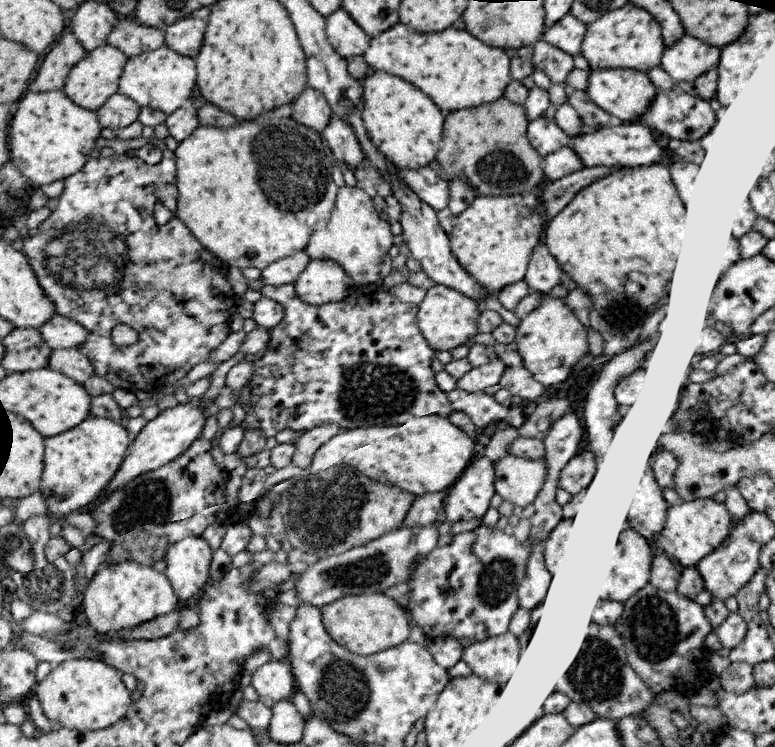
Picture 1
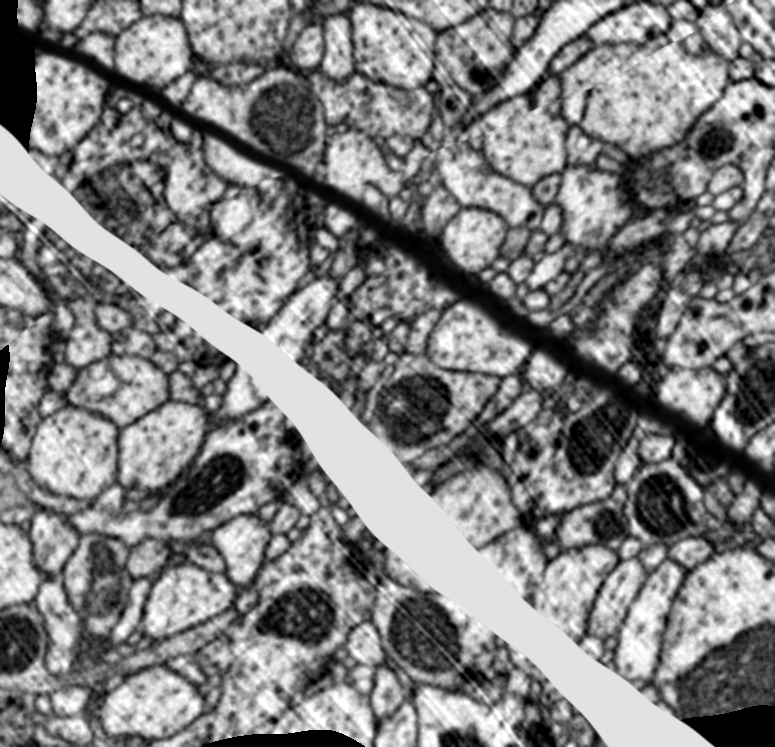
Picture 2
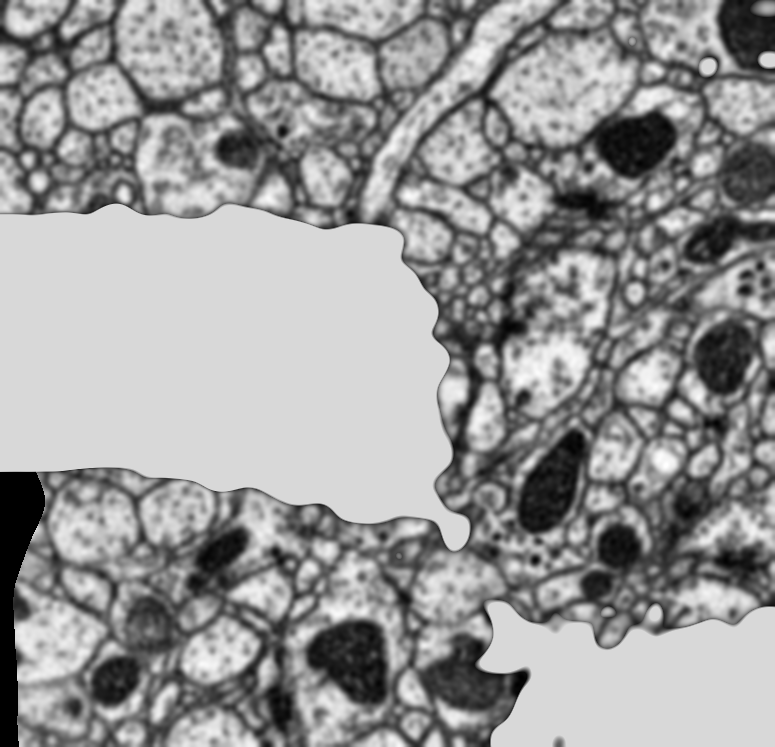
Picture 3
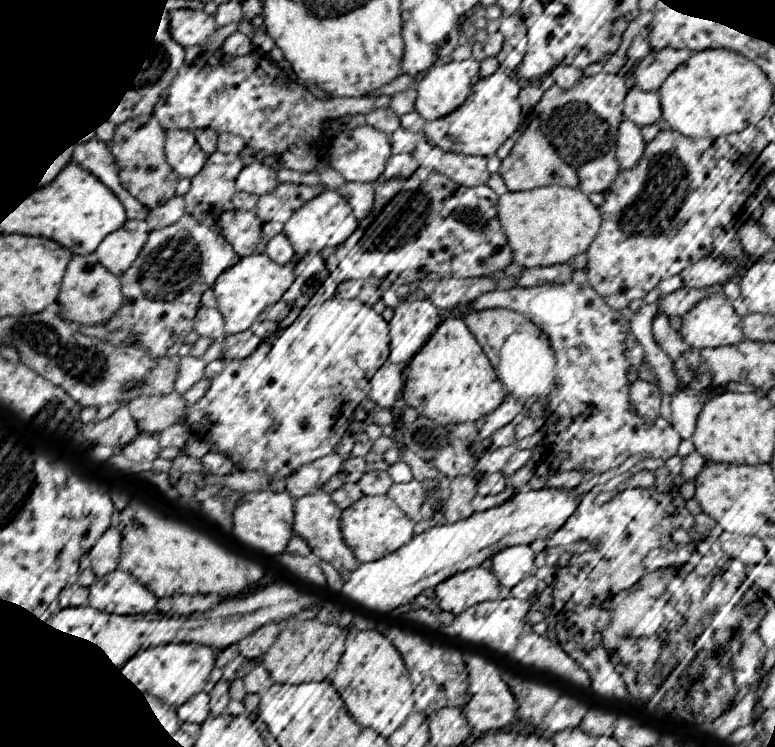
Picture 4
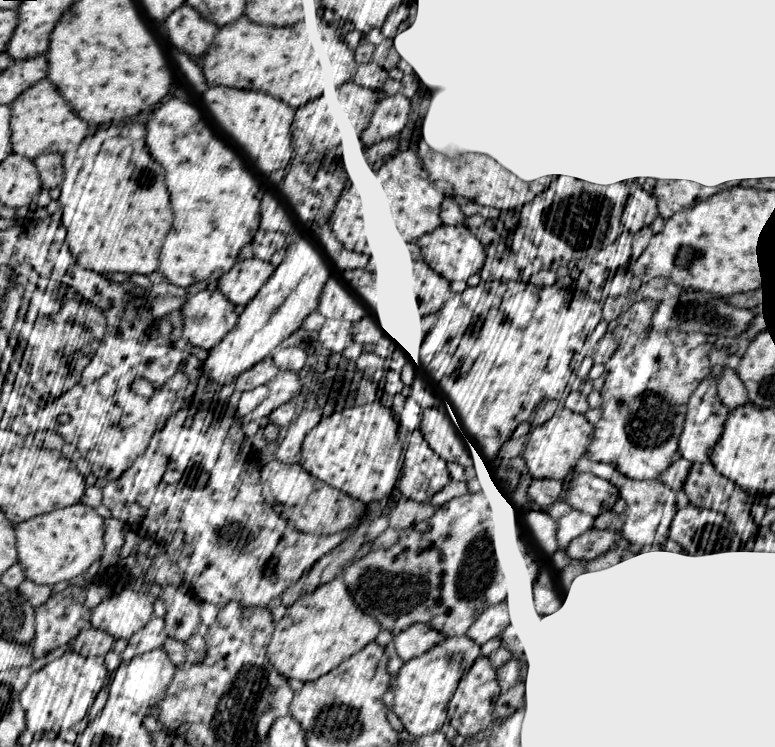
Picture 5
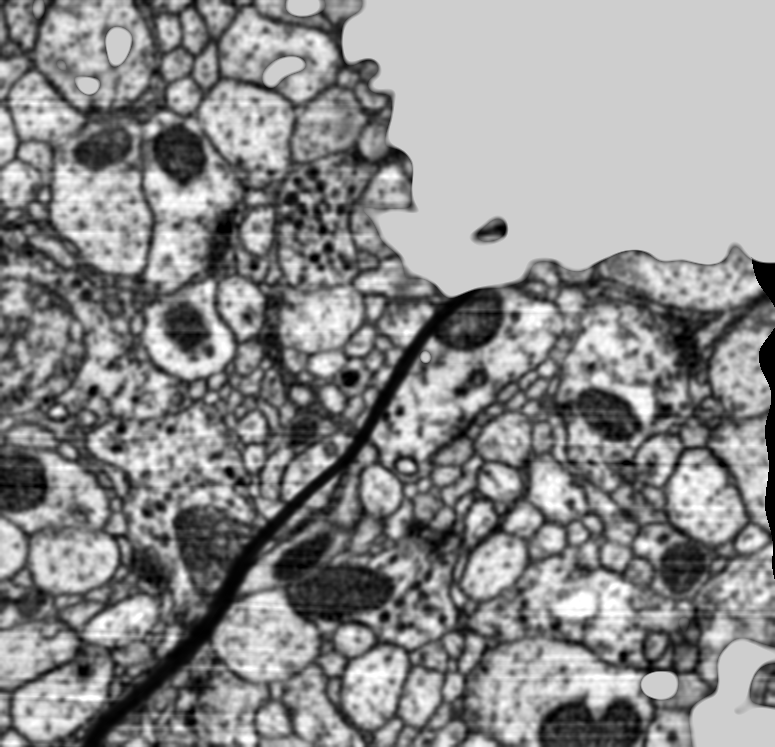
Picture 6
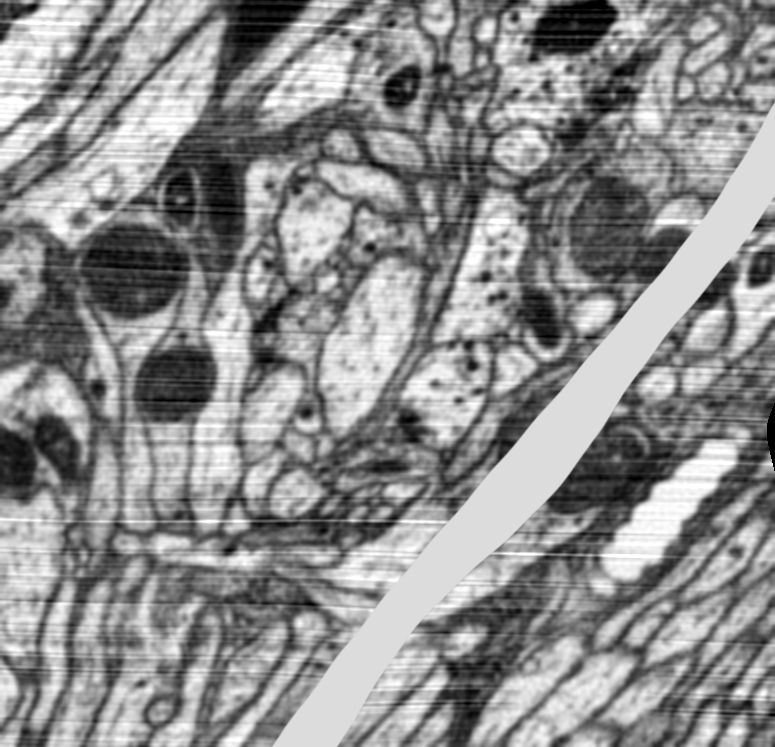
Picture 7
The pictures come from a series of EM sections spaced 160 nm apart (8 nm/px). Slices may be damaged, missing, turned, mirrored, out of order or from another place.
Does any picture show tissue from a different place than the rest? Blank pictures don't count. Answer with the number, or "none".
7

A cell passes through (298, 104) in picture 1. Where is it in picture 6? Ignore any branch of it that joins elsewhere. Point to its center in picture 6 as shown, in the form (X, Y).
(184, 97)

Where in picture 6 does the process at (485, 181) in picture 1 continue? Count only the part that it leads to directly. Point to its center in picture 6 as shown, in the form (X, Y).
(331, 125)

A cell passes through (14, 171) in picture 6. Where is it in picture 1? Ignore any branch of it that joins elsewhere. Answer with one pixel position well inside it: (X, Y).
(121, 112)

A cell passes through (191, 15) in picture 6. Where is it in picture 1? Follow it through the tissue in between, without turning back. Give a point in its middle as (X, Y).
(342, 138)

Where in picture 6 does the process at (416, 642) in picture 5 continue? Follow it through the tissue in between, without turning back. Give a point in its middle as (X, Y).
(353, 640)

